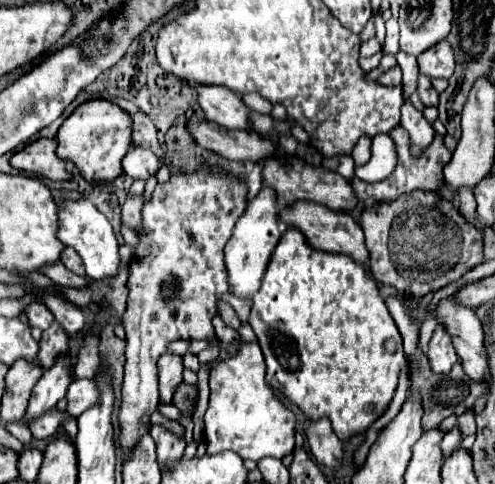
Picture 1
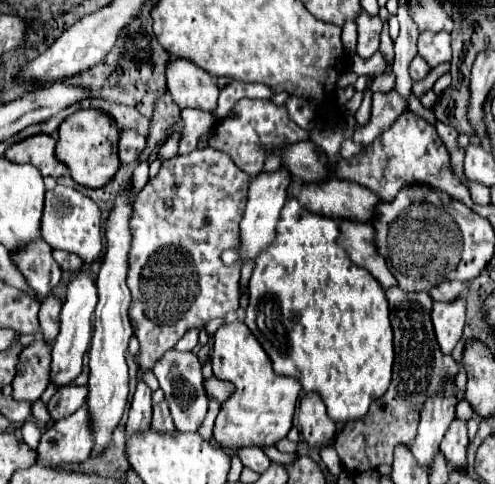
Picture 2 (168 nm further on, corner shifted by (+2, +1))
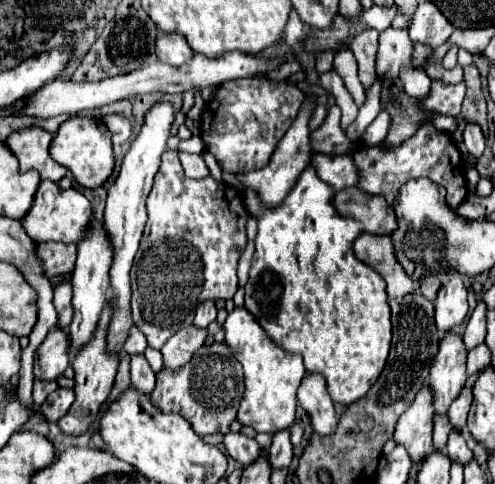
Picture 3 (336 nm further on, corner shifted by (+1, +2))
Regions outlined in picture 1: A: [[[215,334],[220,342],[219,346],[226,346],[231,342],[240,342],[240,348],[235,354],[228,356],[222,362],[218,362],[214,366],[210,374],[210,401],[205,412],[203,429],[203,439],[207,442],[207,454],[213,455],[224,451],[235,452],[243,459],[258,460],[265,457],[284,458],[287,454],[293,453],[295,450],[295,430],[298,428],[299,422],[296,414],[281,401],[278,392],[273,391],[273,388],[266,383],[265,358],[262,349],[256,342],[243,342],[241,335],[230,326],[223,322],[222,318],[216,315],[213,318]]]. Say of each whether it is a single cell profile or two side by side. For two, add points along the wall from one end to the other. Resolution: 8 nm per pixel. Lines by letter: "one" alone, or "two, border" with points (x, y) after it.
A: one

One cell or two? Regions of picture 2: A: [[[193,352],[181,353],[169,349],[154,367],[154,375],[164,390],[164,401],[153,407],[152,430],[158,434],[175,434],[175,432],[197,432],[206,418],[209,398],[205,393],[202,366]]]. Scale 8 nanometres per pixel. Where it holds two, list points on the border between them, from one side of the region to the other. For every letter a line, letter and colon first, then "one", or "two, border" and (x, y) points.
A: two, border (165, 399), (172, 423), (177, 431)

